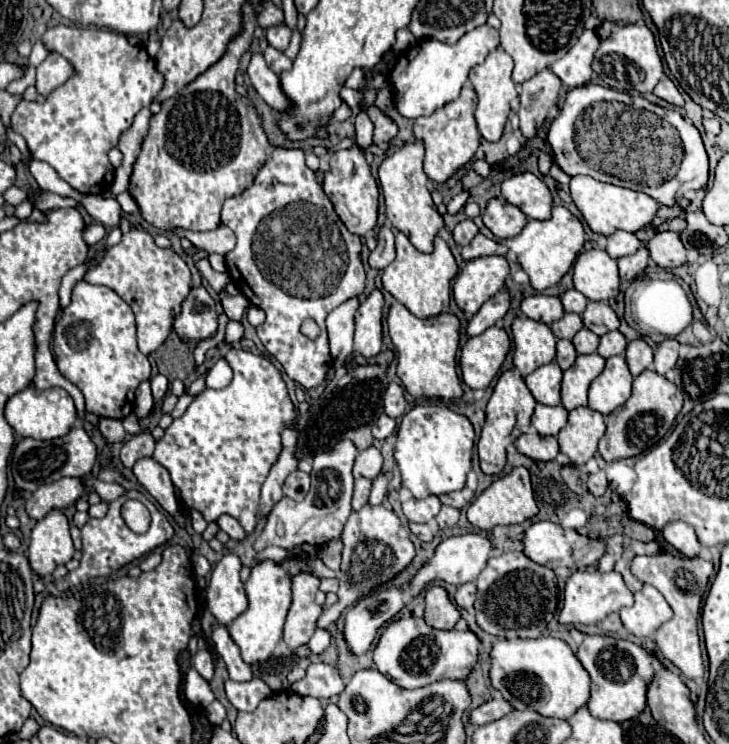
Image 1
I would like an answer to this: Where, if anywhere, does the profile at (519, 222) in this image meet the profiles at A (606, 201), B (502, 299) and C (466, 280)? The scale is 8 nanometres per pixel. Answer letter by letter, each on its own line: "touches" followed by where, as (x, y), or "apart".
A: apart
B: apart
C: apart

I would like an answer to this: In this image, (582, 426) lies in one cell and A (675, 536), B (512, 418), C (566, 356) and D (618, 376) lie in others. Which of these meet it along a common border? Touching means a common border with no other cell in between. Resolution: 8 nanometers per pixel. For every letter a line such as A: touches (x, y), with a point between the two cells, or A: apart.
A: apart
B: apart
C: apart
D: touches (596, 411)

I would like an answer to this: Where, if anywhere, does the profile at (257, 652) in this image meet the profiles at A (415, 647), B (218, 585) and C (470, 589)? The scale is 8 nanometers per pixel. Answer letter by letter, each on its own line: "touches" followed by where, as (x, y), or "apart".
A: apart
B: touches (245, 609)
C: apart

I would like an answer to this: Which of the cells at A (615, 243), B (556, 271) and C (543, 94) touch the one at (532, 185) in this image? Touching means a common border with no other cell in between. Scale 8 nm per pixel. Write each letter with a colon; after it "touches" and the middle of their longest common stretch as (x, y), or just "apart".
A: apart
B: touches (545, 219)
C: apart

